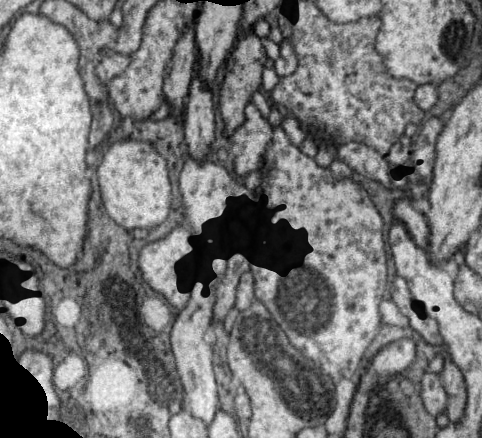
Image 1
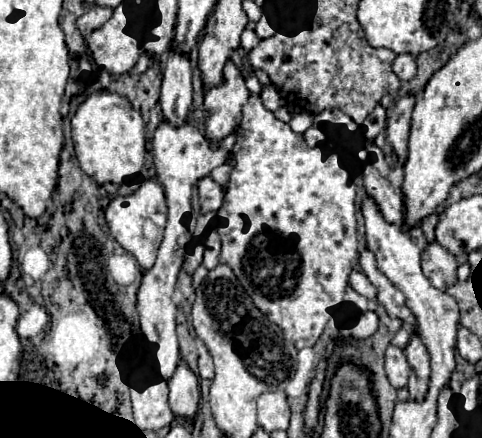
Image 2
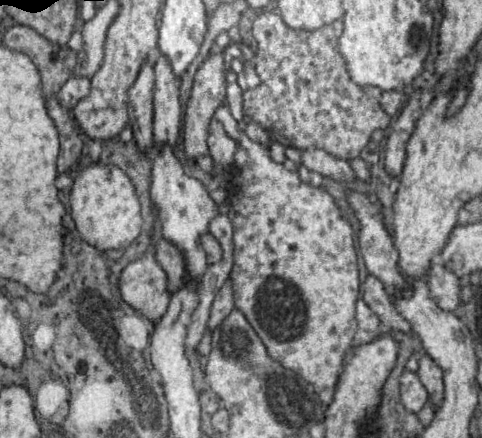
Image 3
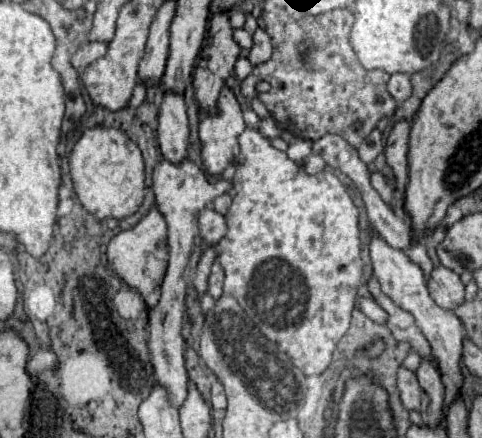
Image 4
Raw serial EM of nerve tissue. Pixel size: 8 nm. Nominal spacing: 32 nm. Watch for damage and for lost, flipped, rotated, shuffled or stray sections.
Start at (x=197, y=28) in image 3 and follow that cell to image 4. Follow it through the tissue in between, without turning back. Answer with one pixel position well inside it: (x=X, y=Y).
(x=188, y=29)

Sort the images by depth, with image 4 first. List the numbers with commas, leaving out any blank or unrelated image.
4, 2, 1, 3

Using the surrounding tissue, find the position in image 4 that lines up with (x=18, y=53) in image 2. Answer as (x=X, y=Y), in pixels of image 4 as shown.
(x=13, y=94)

